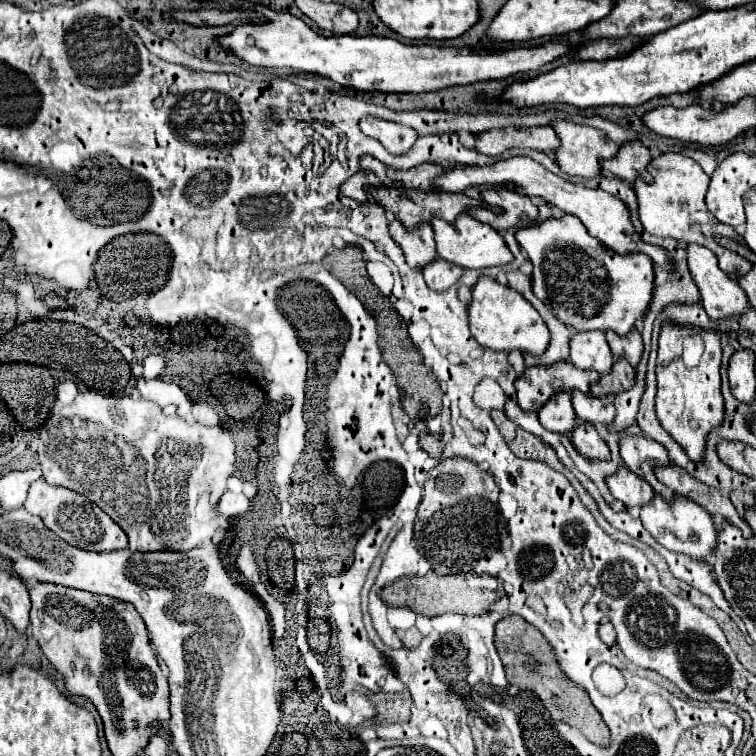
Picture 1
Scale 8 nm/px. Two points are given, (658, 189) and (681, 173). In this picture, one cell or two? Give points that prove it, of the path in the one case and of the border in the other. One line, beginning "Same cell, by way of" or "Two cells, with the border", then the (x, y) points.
Same cell, by way of (668, 177)

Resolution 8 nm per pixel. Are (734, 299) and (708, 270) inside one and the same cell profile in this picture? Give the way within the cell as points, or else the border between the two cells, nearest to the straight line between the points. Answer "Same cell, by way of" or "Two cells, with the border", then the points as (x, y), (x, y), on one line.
Same cell, by way of (722, 283)

